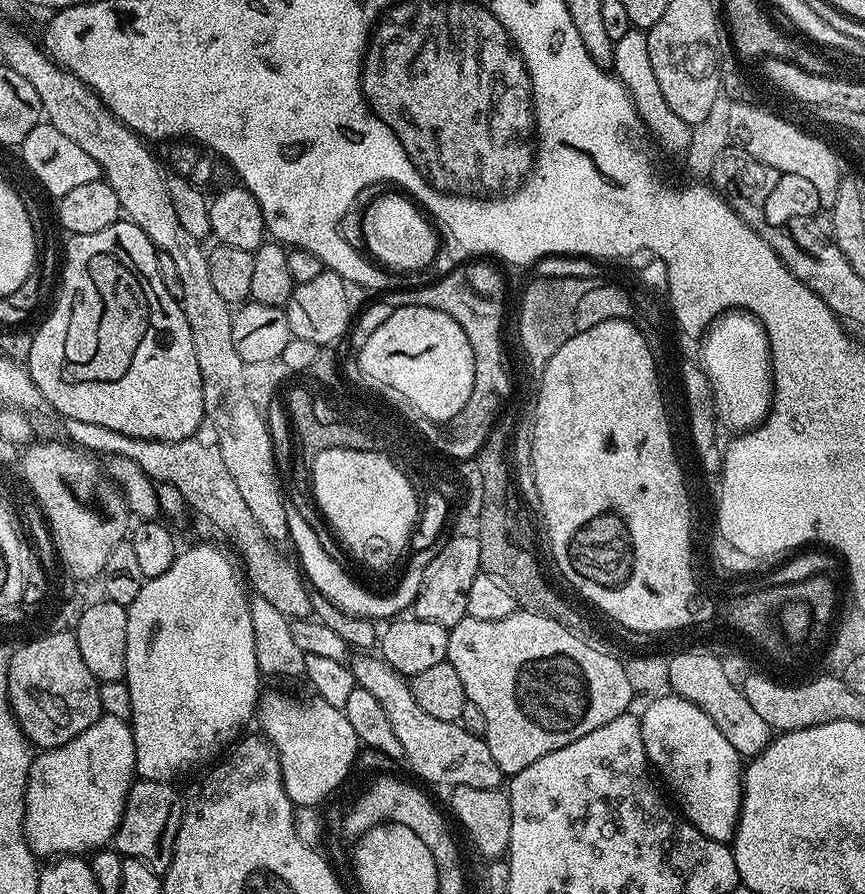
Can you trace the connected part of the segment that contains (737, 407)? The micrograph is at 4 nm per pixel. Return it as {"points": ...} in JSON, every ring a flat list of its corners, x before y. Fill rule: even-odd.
{"points":[[720,309,718,313,718,319,712,323,712,327,708,329,706,335,703,337,702,343,704,343,704,349,701,350,699,359,702,361,702,367,707,374,712,387,712,399,714,401,714,415,716,417,716,423,721,429,724,428,728,433,726,434,728,440,733,440,739,436,746,434,754,434,759,427,765,426,764,419,767,418,768,412,772,409,772,399,774,398,774,381,775,371,772,365,772,351,770,350,770,338,767,334,762,334,760,326,754,322,754,318,750,314,744,314,744,312,728,312,728,310]]}

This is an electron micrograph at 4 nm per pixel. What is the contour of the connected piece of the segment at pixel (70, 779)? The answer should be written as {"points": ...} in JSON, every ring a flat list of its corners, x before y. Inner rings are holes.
{"points":[[101,715,78,738,41,751,30,766,24,799,24,837,37,857,91,854,113,843,136,775,136,743,129,721]]}

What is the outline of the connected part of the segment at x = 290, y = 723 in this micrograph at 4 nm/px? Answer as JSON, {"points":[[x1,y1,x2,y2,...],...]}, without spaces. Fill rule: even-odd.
{"points":[[265,691,258,705,259,731,276,749,276,757,280,760,280,773,286,794,296,808,314,808,323,805,327,796,332,796,344,784,356,755,362,752,358,734,354,734,354,726,350,726,350,718,346,718,343,708,330,706,330,702,319,698,303,700,300,696,291,696,288,692]]}

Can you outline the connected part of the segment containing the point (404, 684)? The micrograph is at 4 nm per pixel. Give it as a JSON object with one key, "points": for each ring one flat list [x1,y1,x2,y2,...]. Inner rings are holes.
{"points":[[379,655,357,656,360,657,356,661,353,659,350,664,356,686,362,690,370,690,370,694,378,698,378,706,382,706,404,751,403,763,406,762,412,767,417,781,425,780,420,781,425,785,448,784,449,789,478,786,482,790,500,788,505,783,504,771,498,766,498,762,494,762,494,754,490,754,490,746,483,735,466,730,463,724,457,721,434,718,431,714,426,714,426,710,422,710,422,706,418,706,414,698,411,683]]}

